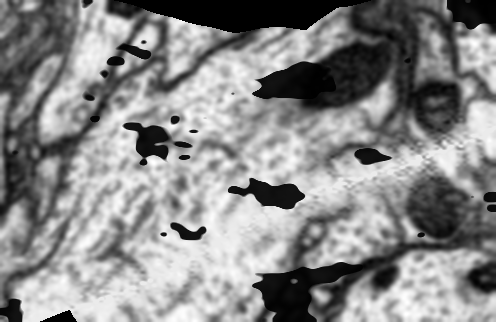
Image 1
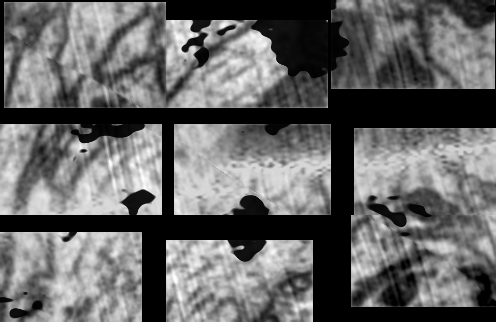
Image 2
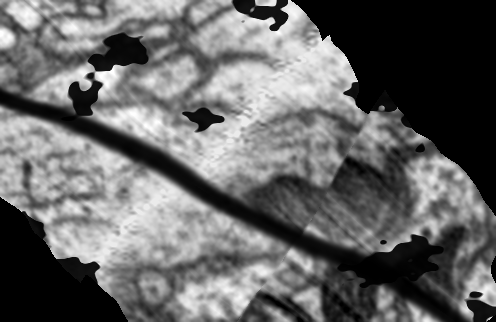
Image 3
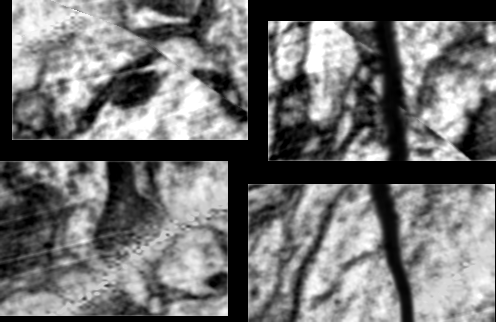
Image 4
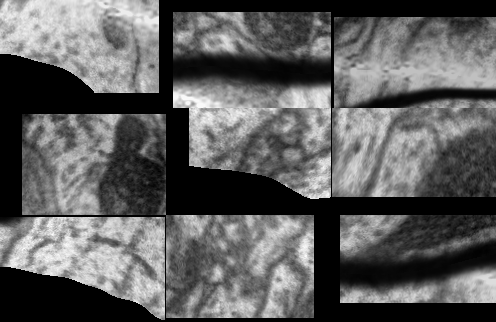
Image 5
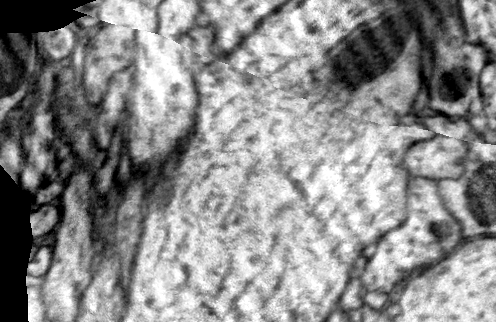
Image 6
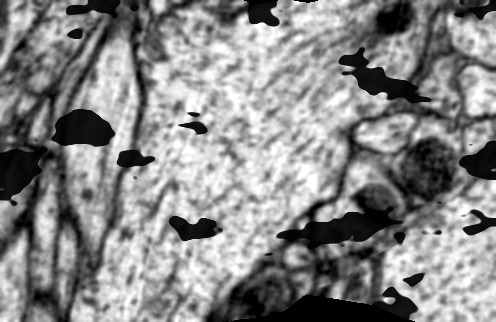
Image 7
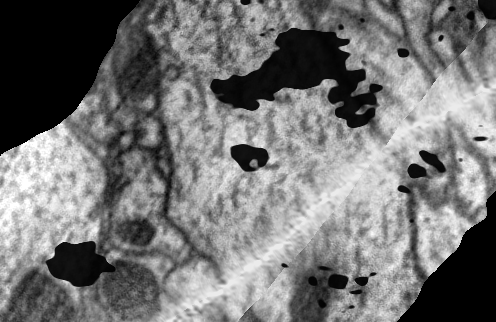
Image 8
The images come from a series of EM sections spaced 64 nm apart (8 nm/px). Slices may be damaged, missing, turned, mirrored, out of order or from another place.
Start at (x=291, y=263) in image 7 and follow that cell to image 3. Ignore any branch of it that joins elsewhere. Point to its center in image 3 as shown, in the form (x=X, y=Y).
(x=153, y=287)

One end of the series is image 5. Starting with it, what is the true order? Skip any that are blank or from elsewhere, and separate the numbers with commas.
5, 4, 3, 2, 1, 6, 8, 7

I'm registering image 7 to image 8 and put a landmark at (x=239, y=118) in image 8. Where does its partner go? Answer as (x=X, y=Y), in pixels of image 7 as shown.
(x=215, y=205)

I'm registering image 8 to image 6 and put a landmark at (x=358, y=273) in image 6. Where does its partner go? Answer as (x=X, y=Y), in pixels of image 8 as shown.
(x=159, y=143)

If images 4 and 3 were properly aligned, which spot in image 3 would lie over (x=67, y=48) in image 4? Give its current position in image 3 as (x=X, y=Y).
(x=216, y=267)

